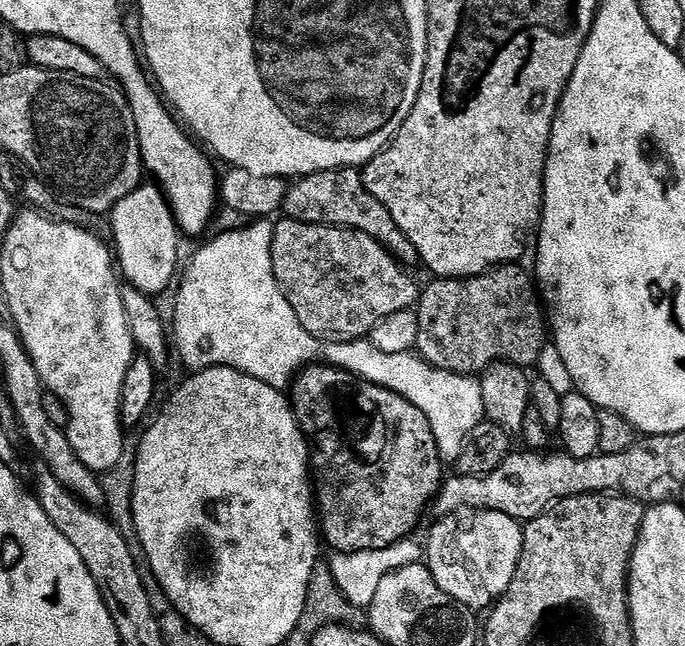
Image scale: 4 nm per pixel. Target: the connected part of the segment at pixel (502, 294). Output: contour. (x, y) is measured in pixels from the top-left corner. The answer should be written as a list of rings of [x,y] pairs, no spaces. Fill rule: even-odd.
[[[519,263],[492,266],[481,276],[469,276],[466,280],[436,278],[425,292],[423,289],[419,293],[418,307],[415,309],[417,322],[421,326],[444,324],[444,370],[459,374],[481,374],[492,363],[500,361],[523,370],[528,368],[527,364],[532,366],[537,363],[546,343],[546,316],[529,273],[527,276],[520,267]]]

